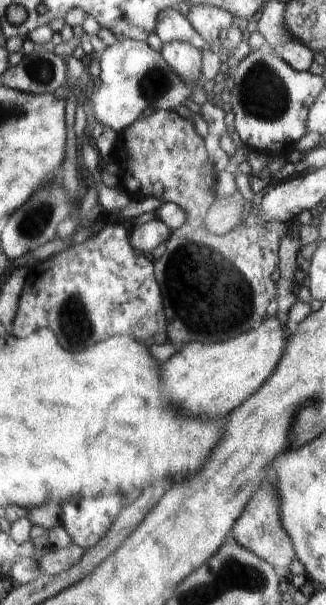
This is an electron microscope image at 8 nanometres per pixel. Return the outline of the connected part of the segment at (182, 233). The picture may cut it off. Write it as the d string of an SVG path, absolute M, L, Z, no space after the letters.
M151 110L133 122L121 133L115 159L123 169L122 176L126 180L126 185L135 194L173 202L186 213L184 224L171 231L165 242L166 250L163 256L154 261L157 283L162 291L168 338L178 344L219 343L236 338L243 332L256 330L267 318L268 304L277 294L272 273L276 270L276 266L280 266L279 244L287 229L285 223L282 221L260 223L259 212L252 209L240 226L234 227L226 234L217 235L206 228L207 212L217 196L218 172L210 162L205 141L196 133L194 124L182 118L177 111Z

